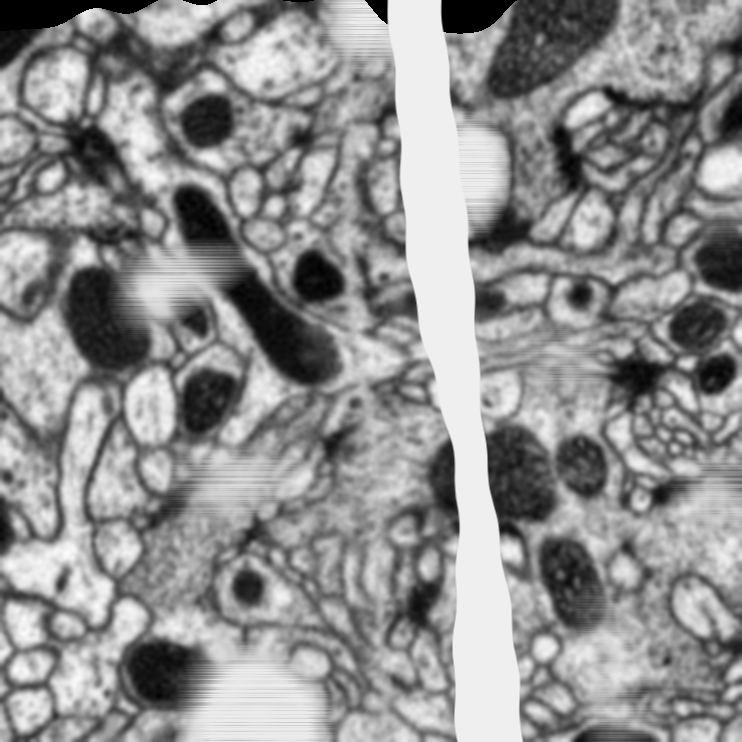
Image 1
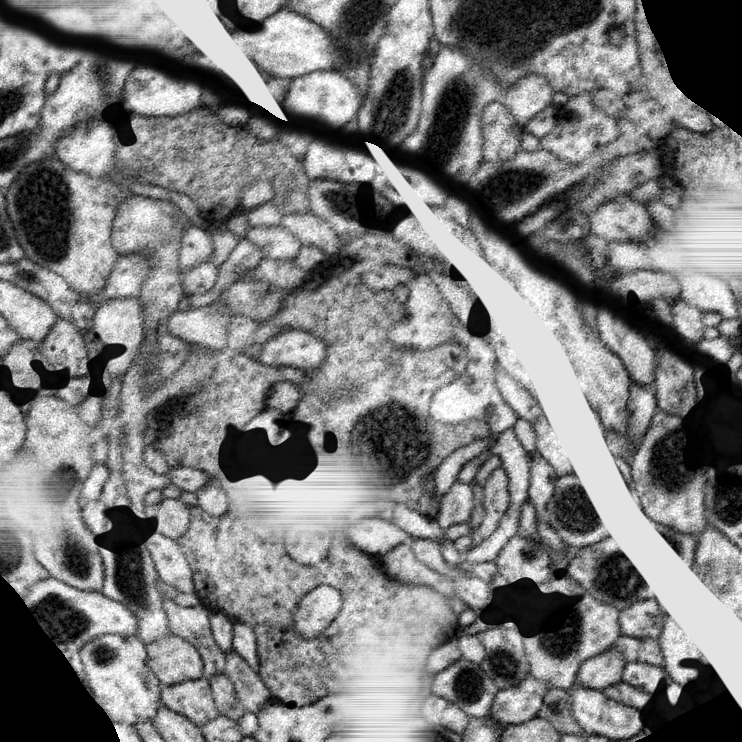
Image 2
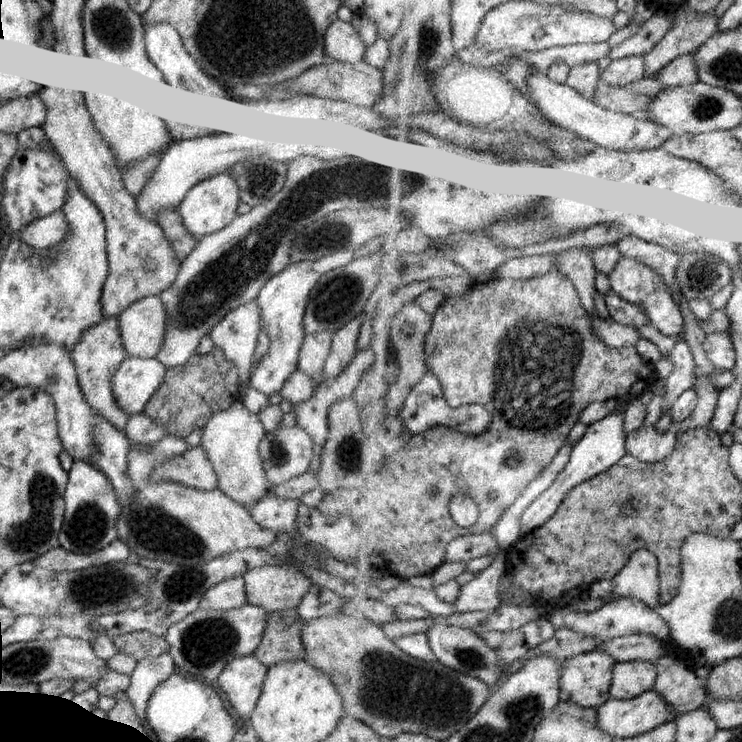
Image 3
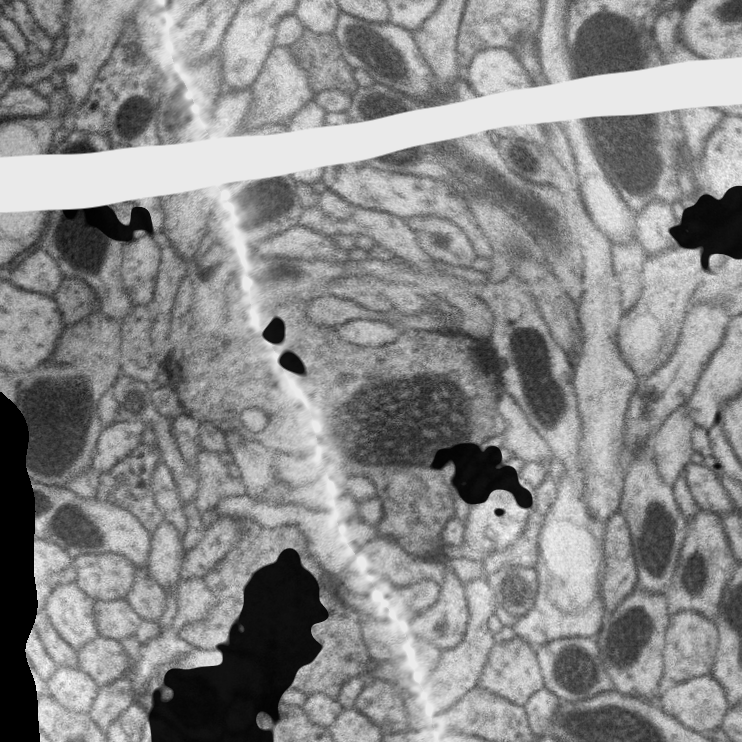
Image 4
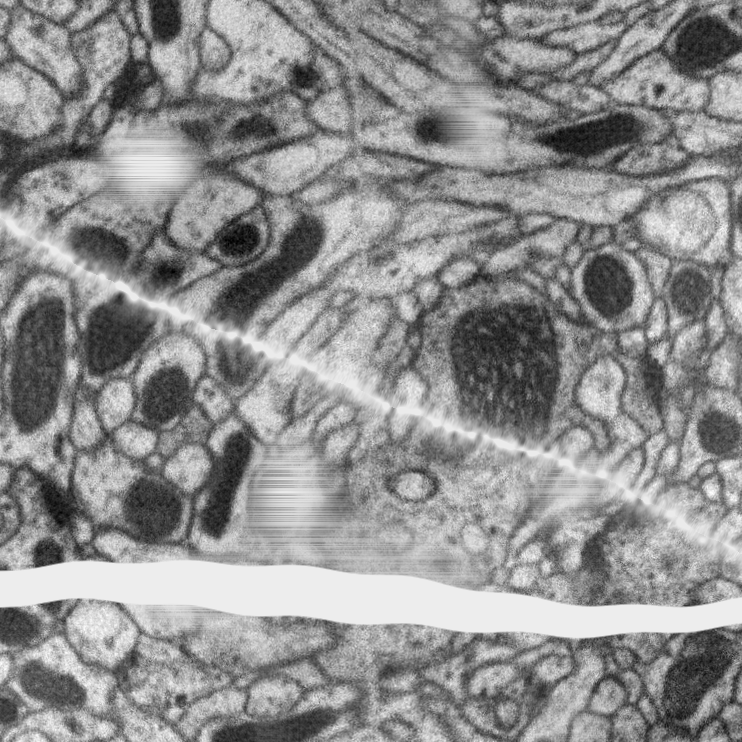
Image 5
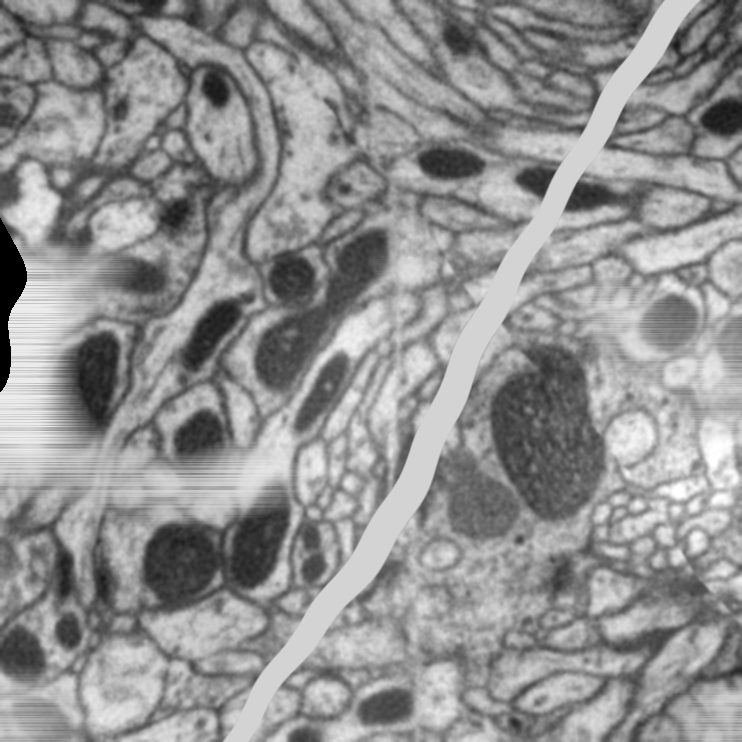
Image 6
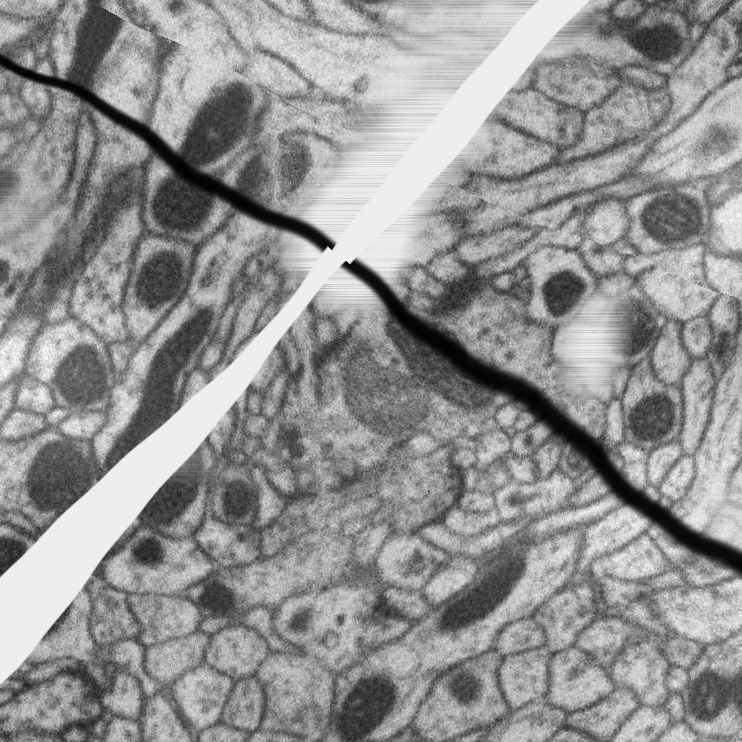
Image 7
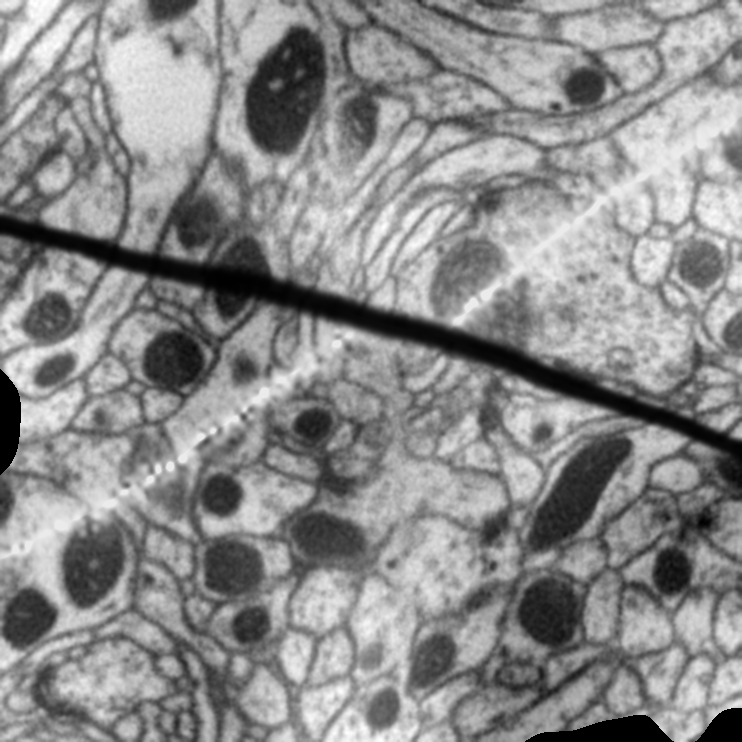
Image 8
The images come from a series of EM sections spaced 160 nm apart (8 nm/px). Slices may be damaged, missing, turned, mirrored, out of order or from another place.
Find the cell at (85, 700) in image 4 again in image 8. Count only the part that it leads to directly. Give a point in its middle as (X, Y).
(693, 690)

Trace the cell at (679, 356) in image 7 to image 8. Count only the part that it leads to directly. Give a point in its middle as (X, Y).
(741, 278)

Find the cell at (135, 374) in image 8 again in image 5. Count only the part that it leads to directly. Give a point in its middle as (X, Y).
(163, 386)

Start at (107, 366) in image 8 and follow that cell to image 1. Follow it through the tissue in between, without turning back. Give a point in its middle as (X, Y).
(118, 548)

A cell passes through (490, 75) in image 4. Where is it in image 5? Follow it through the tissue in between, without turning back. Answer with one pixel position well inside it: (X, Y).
(199, 213)

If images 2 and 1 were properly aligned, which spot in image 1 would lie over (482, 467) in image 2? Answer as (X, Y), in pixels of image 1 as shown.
(624, 387)

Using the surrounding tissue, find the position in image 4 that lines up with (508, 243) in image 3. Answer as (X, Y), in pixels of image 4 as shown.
(523, 386)

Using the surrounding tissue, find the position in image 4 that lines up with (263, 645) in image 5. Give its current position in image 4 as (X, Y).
(183, 239)

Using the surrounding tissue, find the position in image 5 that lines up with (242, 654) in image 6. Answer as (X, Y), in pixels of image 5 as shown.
(207, 656)

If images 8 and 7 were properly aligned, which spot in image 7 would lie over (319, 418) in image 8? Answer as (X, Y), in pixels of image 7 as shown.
(245, 488)

